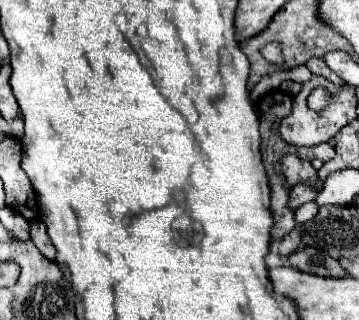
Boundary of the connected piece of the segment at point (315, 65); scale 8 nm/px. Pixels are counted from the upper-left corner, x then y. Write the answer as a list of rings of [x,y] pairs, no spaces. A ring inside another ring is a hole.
[[[319,58],[319,60],[309,60],[305,66],[307,66],[313,74],[323,76],[323,78],[327,78],[329,82],[333,82],[333,84],[337,84],[337,86],[343,86],[341,78],[339,78],[339,76],[335,76],[335,72],[331,72],[331,70],[327,68],[327,64],[325,64],[325,60],[323,60],[323,58]]]

